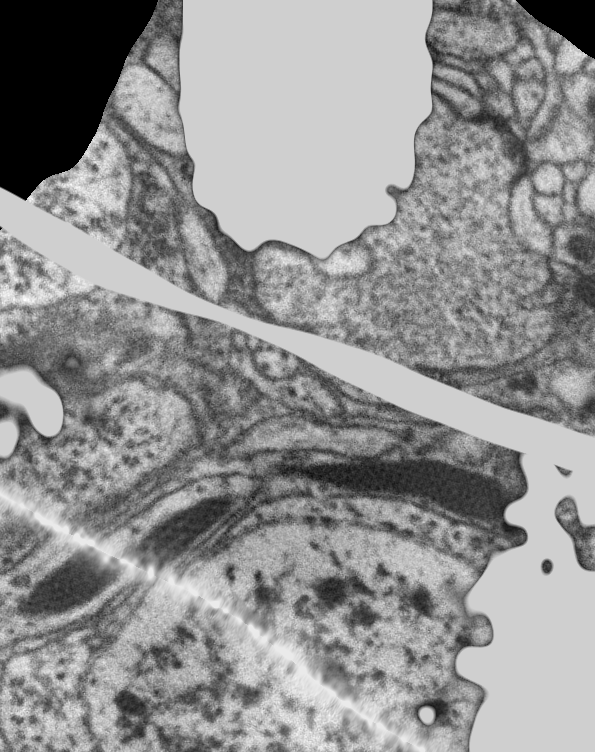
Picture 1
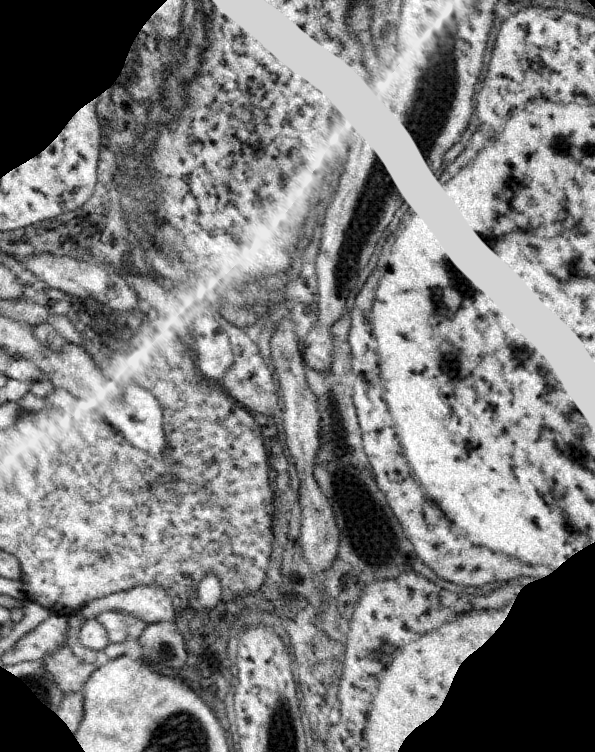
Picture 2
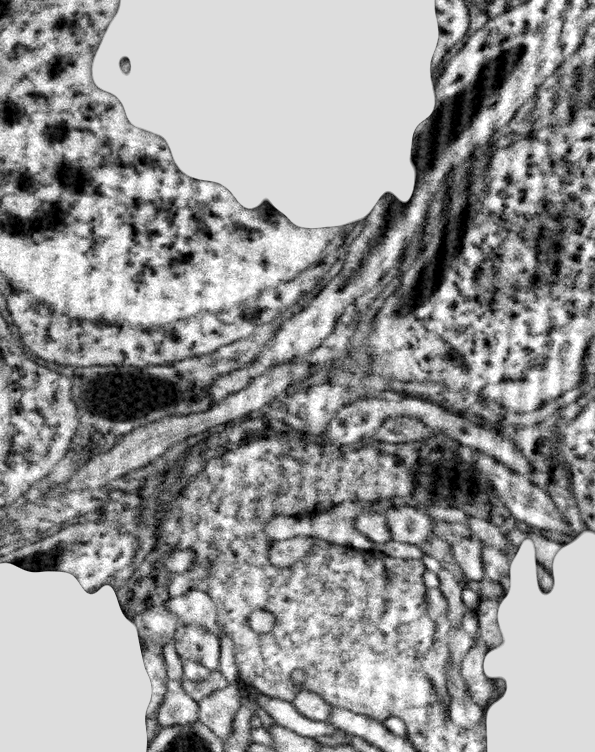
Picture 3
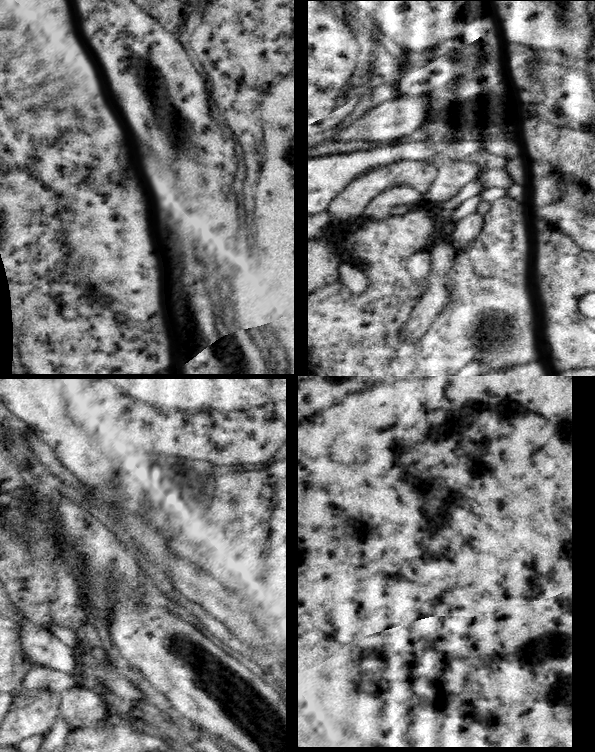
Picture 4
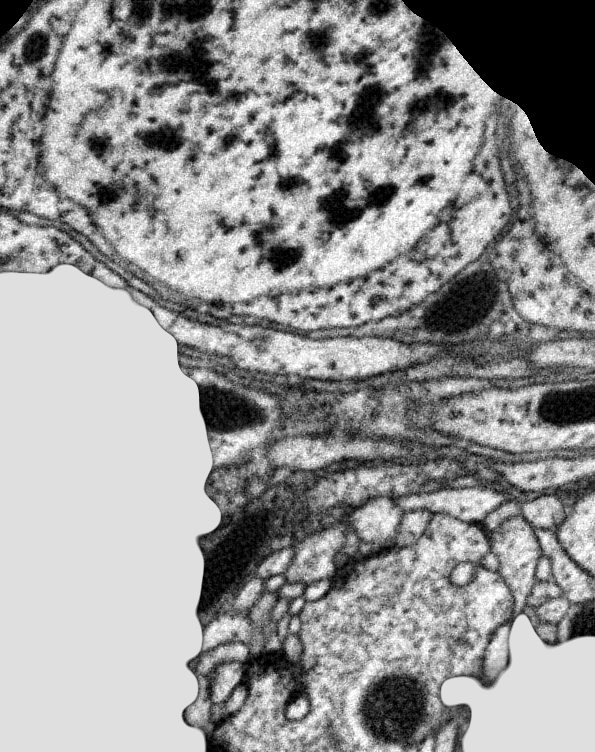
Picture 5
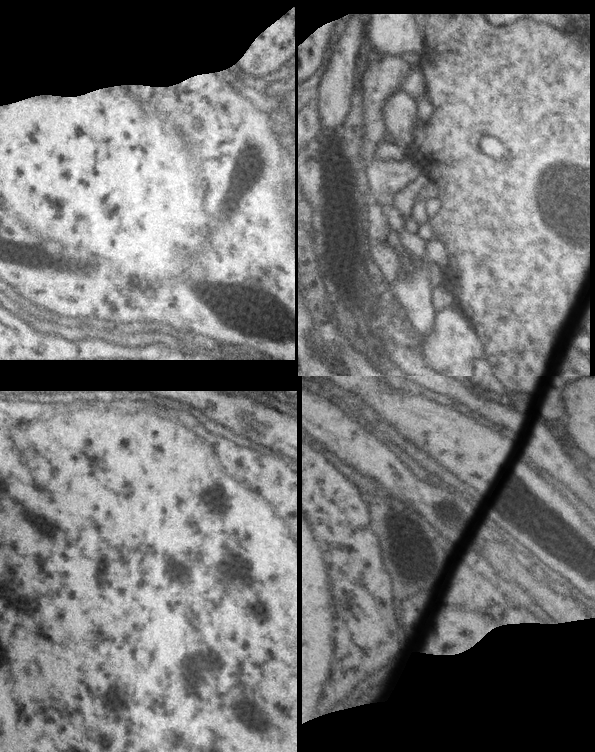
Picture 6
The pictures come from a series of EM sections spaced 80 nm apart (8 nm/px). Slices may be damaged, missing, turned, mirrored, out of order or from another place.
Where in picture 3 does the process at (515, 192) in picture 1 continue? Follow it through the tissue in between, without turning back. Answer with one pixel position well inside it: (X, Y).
(195, 608)

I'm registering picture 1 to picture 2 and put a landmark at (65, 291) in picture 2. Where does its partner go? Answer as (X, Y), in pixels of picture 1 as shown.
(200, 217)

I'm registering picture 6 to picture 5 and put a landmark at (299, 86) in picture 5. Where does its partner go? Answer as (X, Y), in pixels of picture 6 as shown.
(127, 647)

